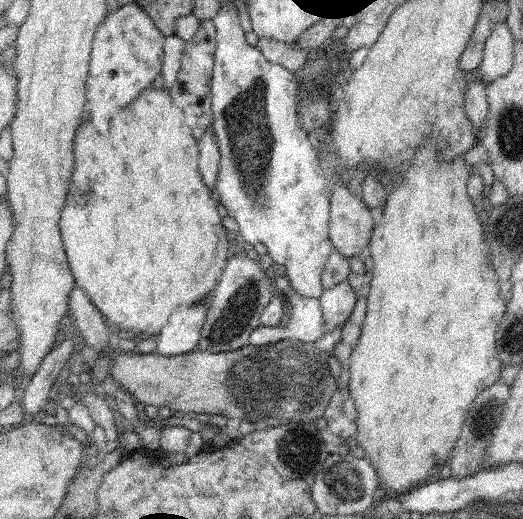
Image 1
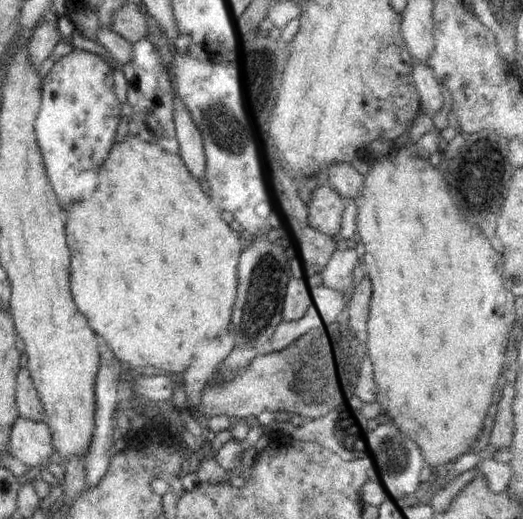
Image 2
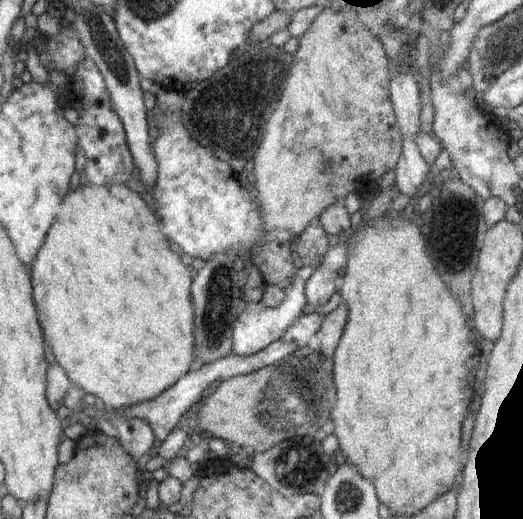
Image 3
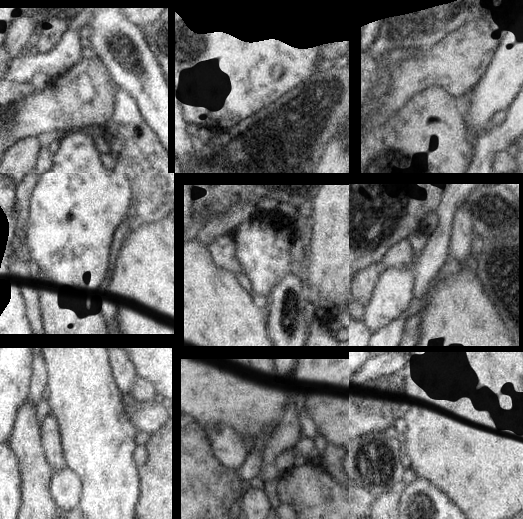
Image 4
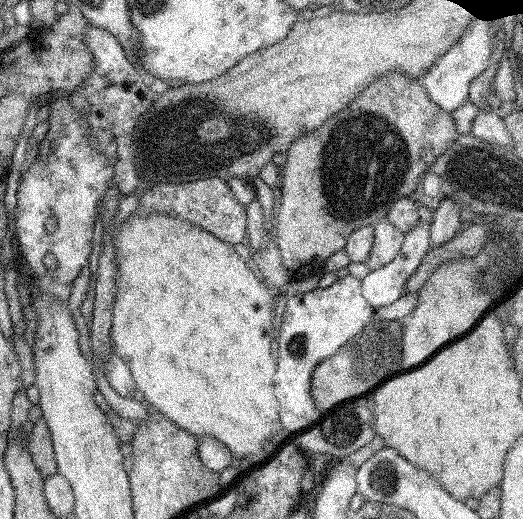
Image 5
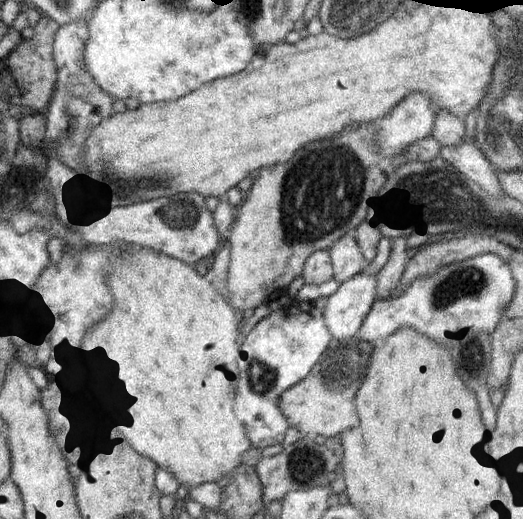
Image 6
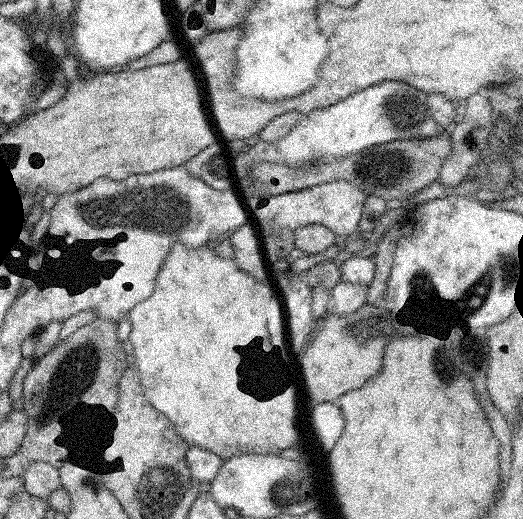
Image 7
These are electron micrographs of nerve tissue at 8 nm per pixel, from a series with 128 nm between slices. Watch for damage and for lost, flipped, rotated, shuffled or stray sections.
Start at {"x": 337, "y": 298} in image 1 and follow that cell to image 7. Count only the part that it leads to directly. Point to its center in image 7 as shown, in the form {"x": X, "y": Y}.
{"x": 103, "y": 254}

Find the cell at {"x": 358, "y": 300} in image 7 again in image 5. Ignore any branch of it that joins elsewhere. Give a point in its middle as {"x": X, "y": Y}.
{"x": 446, "y": 222}

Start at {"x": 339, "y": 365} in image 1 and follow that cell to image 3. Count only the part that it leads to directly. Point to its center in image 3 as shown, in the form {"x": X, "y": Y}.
{"x": 332, "y": 327}

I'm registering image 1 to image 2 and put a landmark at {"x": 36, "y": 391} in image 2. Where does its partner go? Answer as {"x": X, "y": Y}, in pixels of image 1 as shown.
{"x": 5, "y": 321}

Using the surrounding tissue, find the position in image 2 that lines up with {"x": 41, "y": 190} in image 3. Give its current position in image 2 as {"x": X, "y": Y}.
{"x": 80, "y": 167}

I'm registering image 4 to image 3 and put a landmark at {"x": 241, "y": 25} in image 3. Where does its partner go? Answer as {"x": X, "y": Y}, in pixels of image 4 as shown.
{"x": 292, "y": 56}

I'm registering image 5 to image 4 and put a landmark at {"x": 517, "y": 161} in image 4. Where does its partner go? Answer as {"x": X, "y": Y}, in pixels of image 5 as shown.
{"x": 496, "y": 129}

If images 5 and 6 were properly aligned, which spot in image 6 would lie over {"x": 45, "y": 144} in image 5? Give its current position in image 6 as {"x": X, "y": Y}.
{"x": 17, "y": 157}

